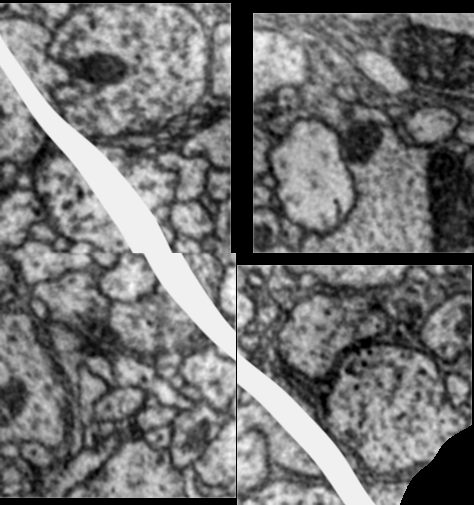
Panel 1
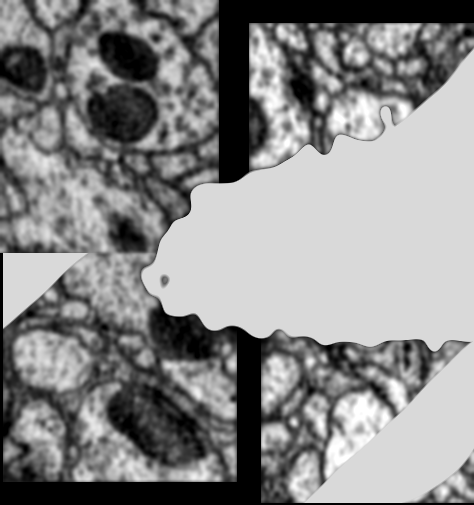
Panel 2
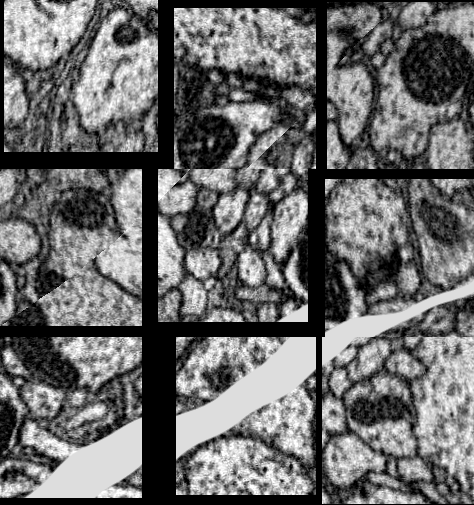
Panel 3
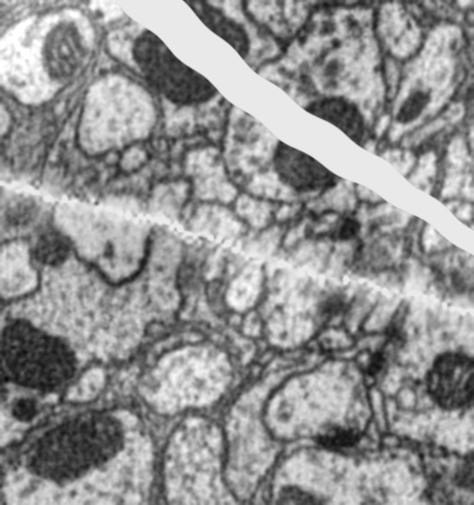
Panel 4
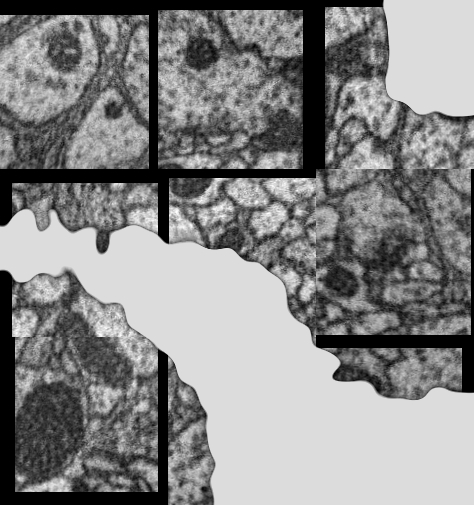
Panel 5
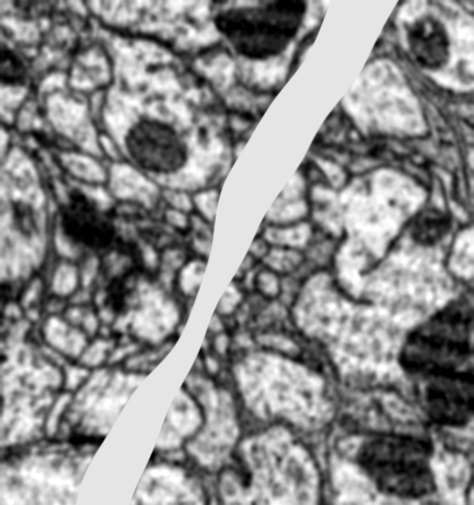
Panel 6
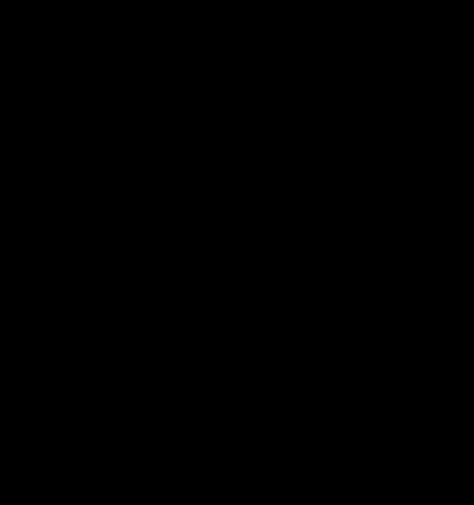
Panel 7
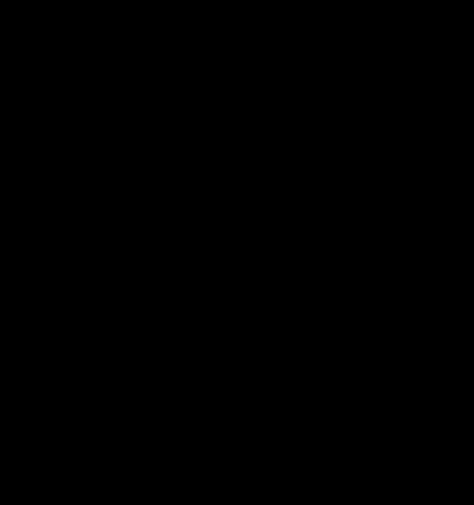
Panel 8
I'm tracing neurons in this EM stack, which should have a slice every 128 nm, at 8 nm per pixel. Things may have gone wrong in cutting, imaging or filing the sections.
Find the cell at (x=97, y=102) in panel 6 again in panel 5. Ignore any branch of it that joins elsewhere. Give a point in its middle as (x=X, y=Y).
(x=353, y=130)

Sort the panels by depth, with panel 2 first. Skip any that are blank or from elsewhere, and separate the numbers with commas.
2, 4, 6, 1, 5, 3

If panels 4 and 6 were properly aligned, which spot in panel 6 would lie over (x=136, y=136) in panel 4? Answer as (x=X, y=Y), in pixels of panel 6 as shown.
(x=359, y=113)

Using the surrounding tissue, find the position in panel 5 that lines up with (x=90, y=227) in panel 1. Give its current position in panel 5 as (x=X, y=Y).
(x=297, y=156)

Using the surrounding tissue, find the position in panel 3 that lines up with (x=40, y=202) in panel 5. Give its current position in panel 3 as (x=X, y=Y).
(x=33, y=146)

